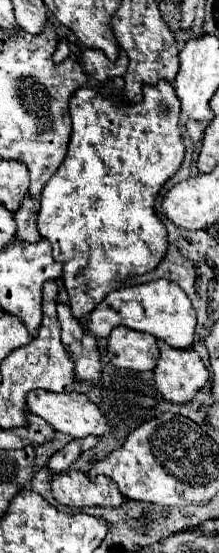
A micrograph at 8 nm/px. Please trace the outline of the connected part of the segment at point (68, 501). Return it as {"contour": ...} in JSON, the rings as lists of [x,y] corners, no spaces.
{"contour":[[[65,471],[51,481],[53,497],[65,507],[117,507],[123,505],[125,497],[117,491],[117,485],[99,475],[97,481],[91,481],[87,475],[77,471]]]}

